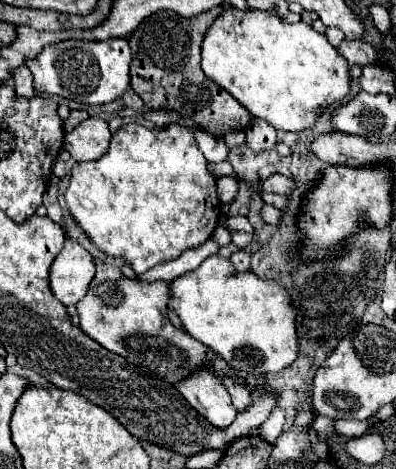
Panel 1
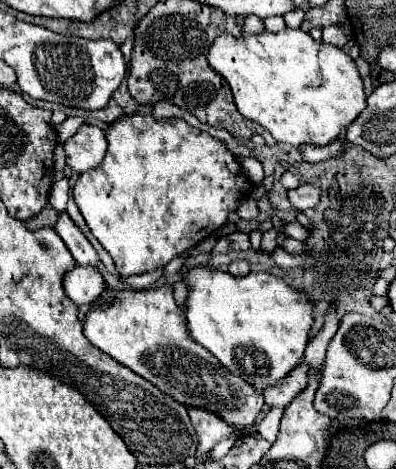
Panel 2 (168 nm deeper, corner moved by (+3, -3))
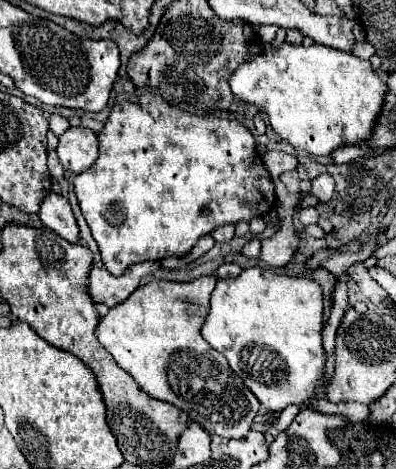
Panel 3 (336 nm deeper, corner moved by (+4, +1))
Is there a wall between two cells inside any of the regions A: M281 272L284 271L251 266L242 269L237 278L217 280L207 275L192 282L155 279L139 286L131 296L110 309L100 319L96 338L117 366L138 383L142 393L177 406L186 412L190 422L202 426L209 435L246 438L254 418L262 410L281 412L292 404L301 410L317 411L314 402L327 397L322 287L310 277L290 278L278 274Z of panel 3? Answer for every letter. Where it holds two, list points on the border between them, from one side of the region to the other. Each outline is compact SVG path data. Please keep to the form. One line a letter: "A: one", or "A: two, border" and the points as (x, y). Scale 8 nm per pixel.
A: two, border (217, 280), (200, 333), (227, 361), (262, 409)

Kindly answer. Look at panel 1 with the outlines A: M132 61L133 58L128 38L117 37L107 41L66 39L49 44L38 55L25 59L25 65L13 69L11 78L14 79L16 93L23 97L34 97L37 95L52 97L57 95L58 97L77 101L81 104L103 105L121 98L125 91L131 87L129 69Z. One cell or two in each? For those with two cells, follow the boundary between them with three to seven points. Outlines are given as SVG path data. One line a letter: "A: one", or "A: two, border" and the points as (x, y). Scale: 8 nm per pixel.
A: two, border (24, 66), (29, 70), (33, 89), (38, 94)

